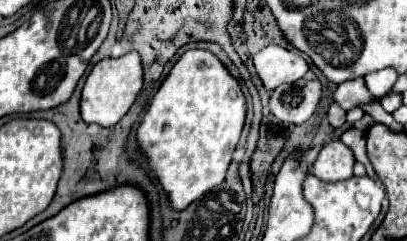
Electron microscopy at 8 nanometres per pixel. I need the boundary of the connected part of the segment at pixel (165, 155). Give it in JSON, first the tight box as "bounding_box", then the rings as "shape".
{"bounding_box":[138,49,246,209],"shape":[[[188,49],[162,81],[158,93],[152,97],[150,107],[138,127],[138,141],[150,161],[152,171],[160,179],[174,209],[188,207],[194,199],[222,183],[232,161],[232,153],[242,135],[246,121],[246,97],[240,81],[232,77],[226,65],[208,49]]]}

